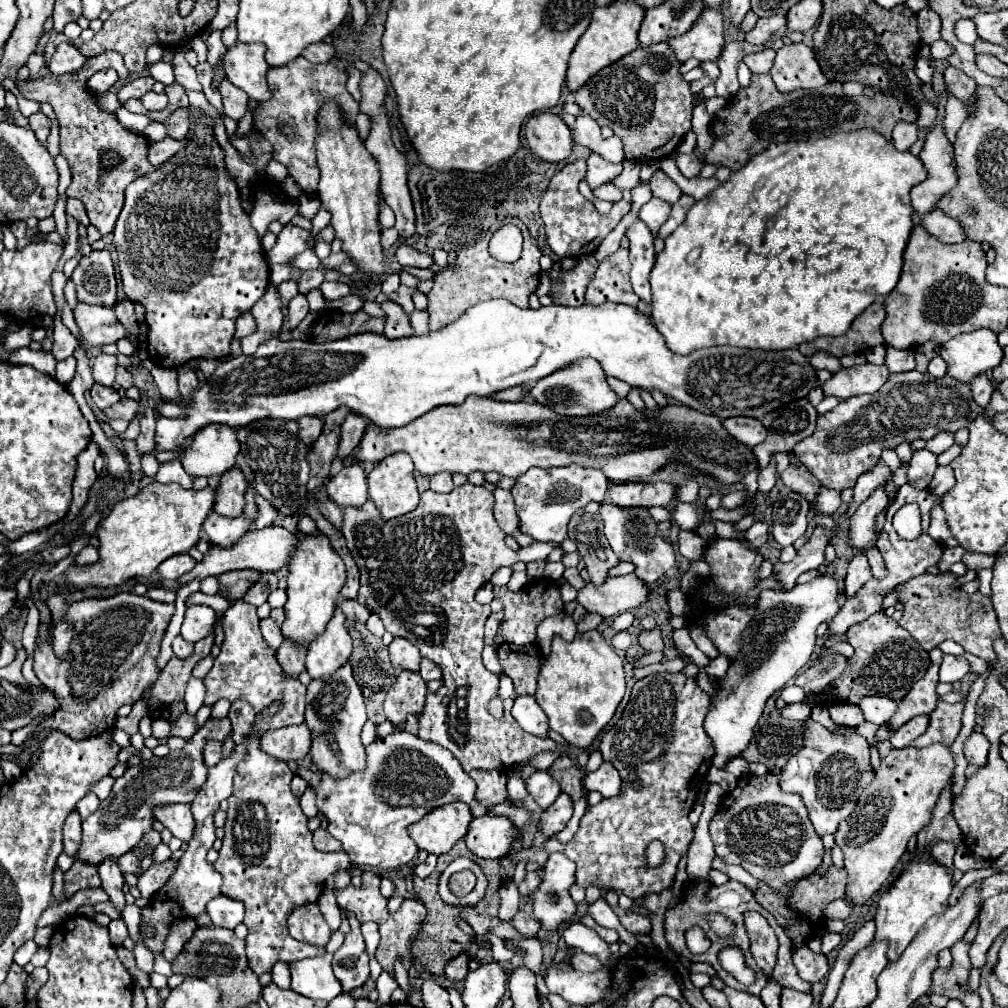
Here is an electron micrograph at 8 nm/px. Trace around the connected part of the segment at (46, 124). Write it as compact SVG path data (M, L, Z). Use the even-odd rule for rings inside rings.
M36 113L36 115L30 115L28 121L30 121L30 129L36 133L38 141L46 143L46 137L50 133L50 119L44 113Z

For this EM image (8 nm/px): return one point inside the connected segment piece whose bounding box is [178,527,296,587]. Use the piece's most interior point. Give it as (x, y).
(268, 549)

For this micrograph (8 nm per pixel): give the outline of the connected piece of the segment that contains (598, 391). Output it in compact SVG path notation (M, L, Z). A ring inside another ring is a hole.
M580 359L576 365L568 365L566 369L558 369L552 377L540 379L532 389L530 397L540 403L548 405L552 411L560 415L592 415L604 409L610 409L616 403L616 393L606 383L606 373L594 359Z

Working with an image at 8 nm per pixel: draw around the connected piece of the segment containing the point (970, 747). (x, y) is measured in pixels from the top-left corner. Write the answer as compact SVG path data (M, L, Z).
M972 733L964 741L964 757L968 759L968 763L982 767L988 757L988 747L990 747L990 743L982 733Z

